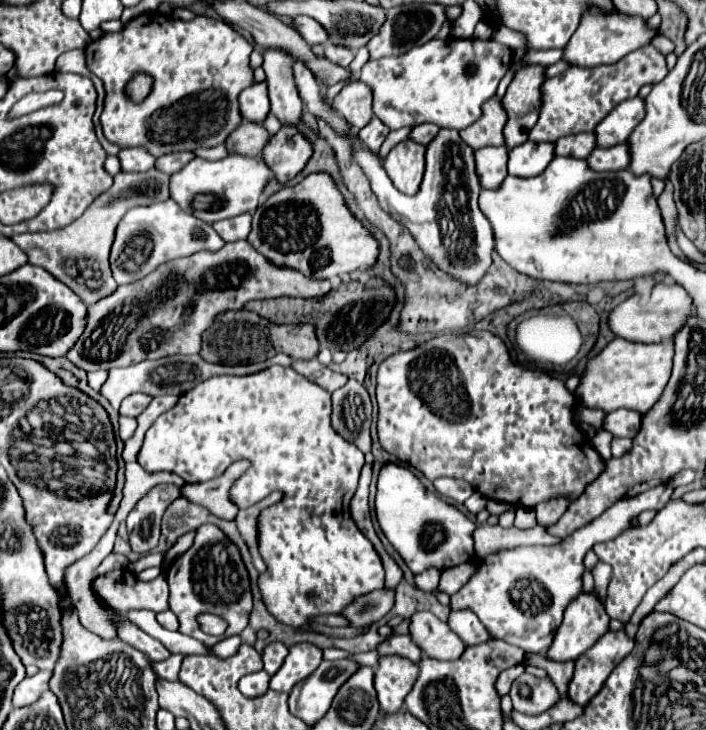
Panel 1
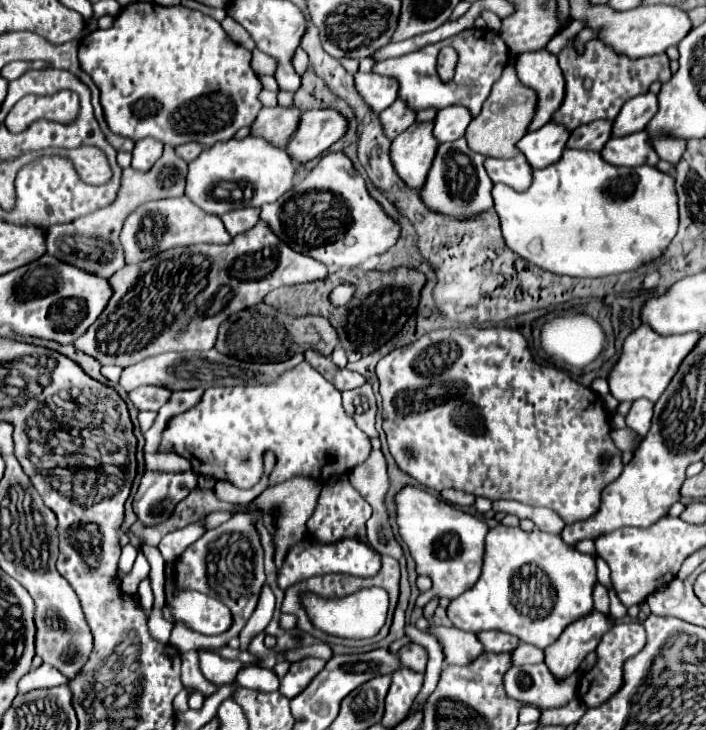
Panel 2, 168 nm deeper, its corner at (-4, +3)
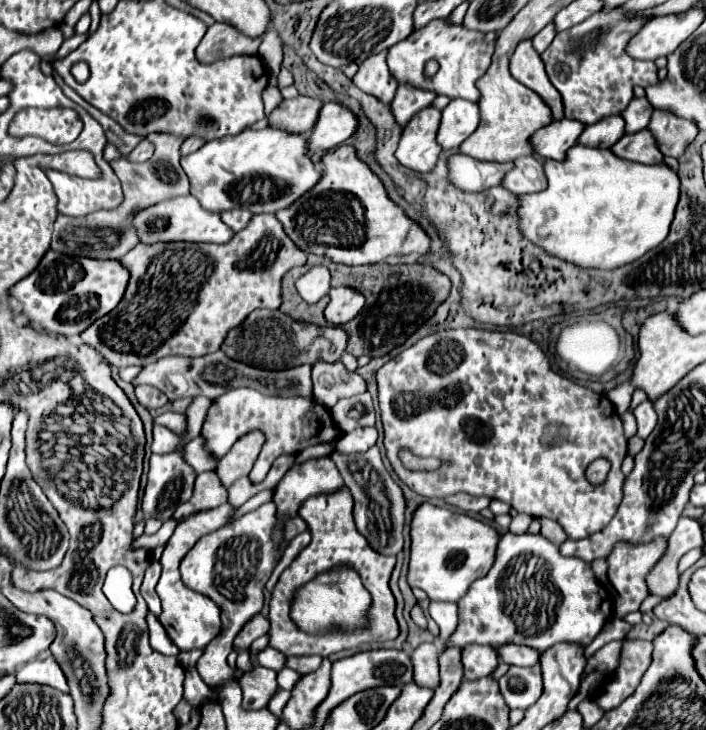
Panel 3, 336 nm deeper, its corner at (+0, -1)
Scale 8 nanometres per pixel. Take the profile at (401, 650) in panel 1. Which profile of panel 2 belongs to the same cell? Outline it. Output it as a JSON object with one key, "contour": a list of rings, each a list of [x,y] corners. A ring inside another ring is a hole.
{"contour":[[[414,642],[402,646],[400,652],[398,652],[398,658],[400,658],[402,666],[406,666],[406,668],[410,668],[410,670],[414,670],[414,672],[424,672],[426,662],[428,662],[426,650],[424,650],[422,646],[414,644]]]}

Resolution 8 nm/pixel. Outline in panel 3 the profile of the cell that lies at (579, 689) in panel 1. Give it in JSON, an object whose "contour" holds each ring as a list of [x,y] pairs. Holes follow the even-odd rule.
{"contour":[[[628,640],[620,656],[620,666],[612,674],[612,680],[602,686],[594,700],[604,708],[612,710],[620,706],[640,684],[644,670],[650,666],[652,642],[646,640]]]}

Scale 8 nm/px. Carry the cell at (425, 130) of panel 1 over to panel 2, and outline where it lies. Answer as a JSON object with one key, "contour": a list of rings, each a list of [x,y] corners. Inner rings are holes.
{"contour":[[[448,106],[438,110],[434,118],[434,136],[438,142],[452,142],[464,136],[472,116],[464,106]]]}

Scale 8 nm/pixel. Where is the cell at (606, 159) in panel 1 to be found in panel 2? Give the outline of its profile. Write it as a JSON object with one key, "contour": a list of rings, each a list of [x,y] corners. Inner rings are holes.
{"contour":[[[646,130],[622,138],[610,138],[600,154],[608,164],[614,166],[642,166],[642,164],[654,166],[658,162],[658,156],[646,140],[648,140]]]}

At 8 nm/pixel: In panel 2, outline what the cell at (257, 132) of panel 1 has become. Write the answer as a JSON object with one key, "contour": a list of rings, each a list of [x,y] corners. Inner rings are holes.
{"contour":[[[262,108],[256,120],[250,124],[250,134],[284,148],[298,126],[298,120],[300,112],[296,108]]]}

